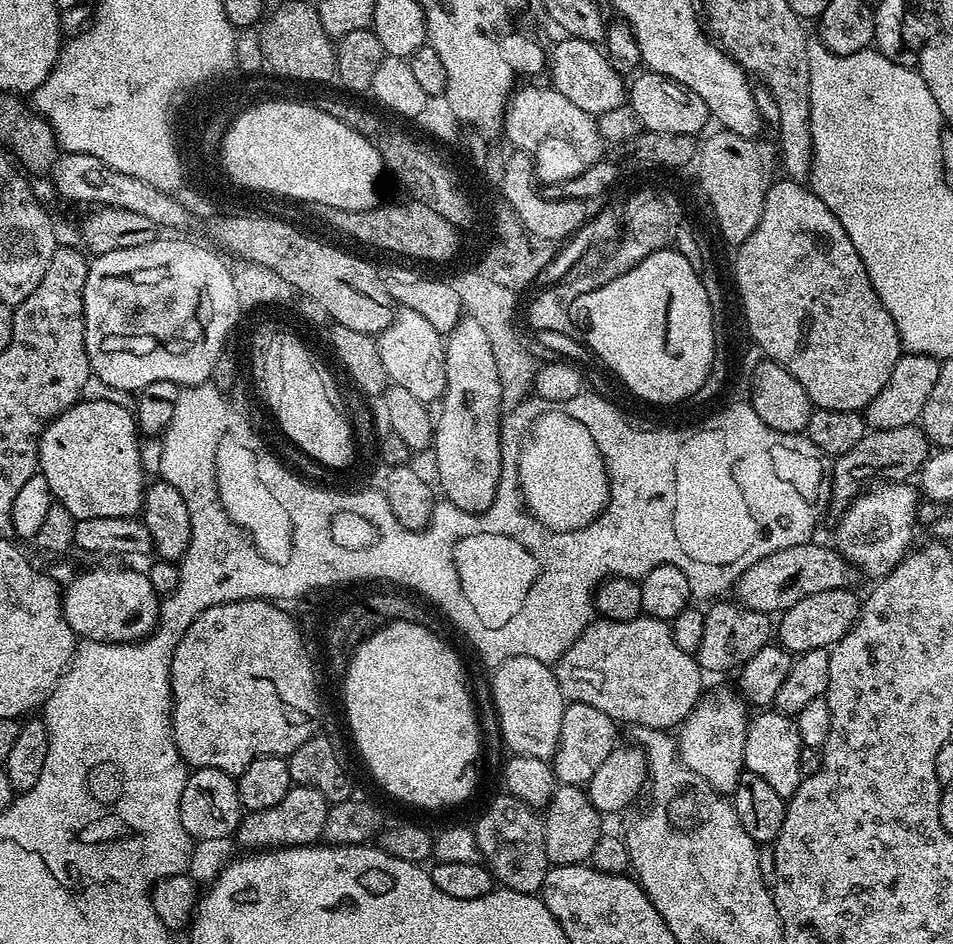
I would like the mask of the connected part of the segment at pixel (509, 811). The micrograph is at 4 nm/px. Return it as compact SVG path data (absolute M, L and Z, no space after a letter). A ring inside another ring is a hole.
M501 794L474 823L477 850L497 885L515 892L539 893L549 863L544 841L544 821L518 798ZM537 816L537 817L536 817Z

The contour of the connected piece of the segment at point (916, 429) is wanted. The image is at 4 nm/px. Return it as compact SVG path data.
M916 424L898 426L898 430L868 430L865 431L862 442L858 446L846 450L846 454L835 457L830 468L830 484L832 492L838 499L848 502L853 499L852 488L858 492L862 488L862 480L871 476L881 476L884 482L904 482L915 477L928 460L930 455L930 441L923 428Z

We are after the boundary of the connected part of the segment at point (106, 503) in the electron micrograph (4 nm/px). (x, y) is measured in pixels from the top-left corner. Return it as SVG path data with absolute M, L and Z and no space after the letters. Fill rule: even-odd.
M81 399L56 417L40 435L38 468L46 482L50 482L53 497L59 504L66 506L66 510L70 510L77 520L135 517L144 503L146 487L146 475L140 457L141 443L138 425L127 407L114 402Z

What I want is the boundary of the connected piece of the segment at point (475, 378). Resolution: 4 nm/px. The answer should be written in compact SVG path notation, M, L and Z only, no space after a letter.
M461 319L460 325L447 333L444 352L444 405L434 416L436 476L447 503L458 506L458 510L482 513L494 502L498 490L502 462L500 399L506 388L498 378L494 351L478 322Z

